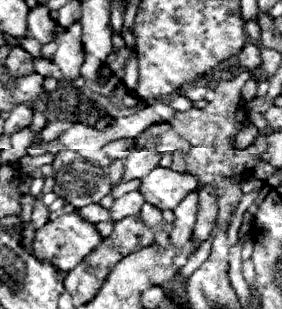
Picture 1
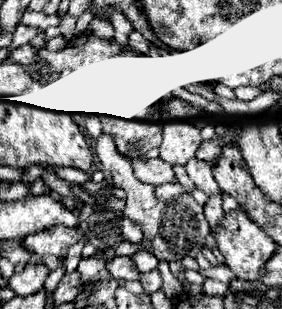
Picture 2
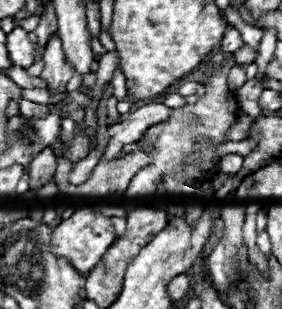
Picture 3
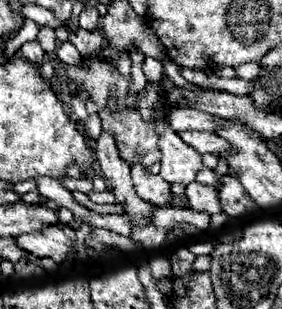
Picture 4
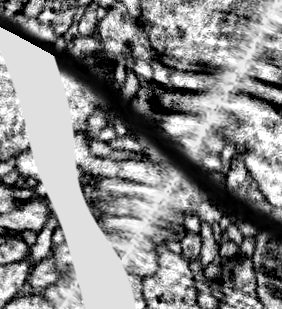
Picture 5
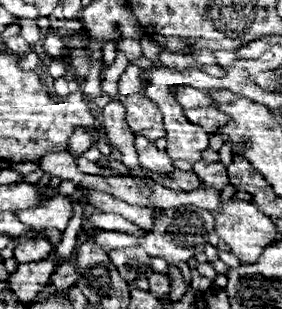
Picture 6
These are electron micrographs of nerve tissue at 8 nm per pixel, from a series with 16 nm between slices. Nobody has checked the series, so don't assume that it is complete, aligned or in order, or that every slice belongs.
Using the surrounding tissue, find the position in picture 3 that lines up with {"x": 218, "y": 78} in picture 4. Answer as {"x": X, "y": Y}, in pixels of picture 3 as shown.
{"x": 255, "y": 211}

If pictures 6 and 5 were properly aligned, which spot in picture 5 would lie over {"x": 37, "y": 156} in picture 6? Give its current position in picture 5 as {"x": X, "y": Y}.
{"x": 12, "y": 156}

